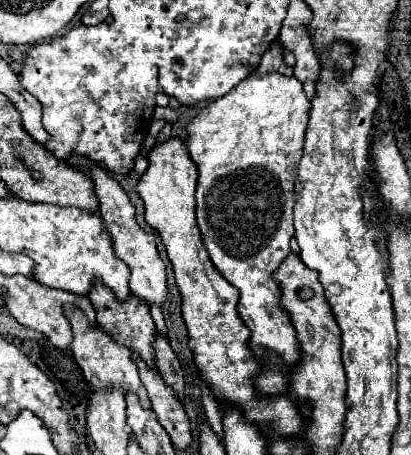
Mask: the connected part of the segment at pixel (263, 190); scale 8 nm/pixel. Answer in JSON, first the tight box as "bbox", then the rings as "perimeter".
{"bbox":[186,71,310,395],"perimeter":[[[254,71],[230,93],[204,107],[188,125],[186,147],[200,173],[196,189],[196,217],[204,245],[216,269],[228,283],[232,283],[240,291],[238,313],[244,319],[246,327],[252,331],[252,349],[256,349],[256,353],[262,353],[262,347],[266,347],[276,351],[284,359],[282,369],[268,365],[256,377],[256,389],[262,391],[262,395],[284,393],[288,385],[288,371],[300,359],[300,345],[296,341],[296,333],[288,313],[280,309],[280,289],[272,279],[272,271],[290,253],[290,237],[294,235],[294,189],[298,181],[298,163],[302,159],[302,143],[308,117],[310,103],[302,91],[302,83],[296,77],[284,77],[278,73],[256,75]]]}

